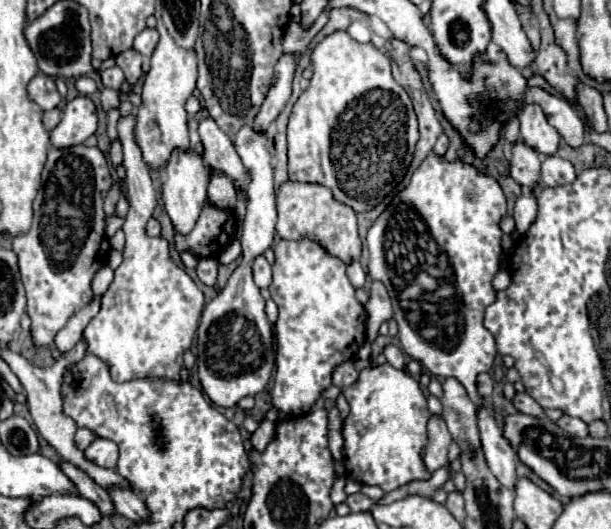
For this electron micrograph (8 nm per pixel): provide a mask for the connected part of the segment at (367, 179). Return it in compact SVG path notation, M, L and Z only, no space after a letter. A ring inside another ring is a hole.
M335 32L319 42L311 60L311 84L295 102L287 126L289 180L321 184L331 190L337 202L351 206L355 212L369 212L401 184L413 160L419 130L411 98L405 88L393 80L387 54L373 44L353 40L347 32Z

